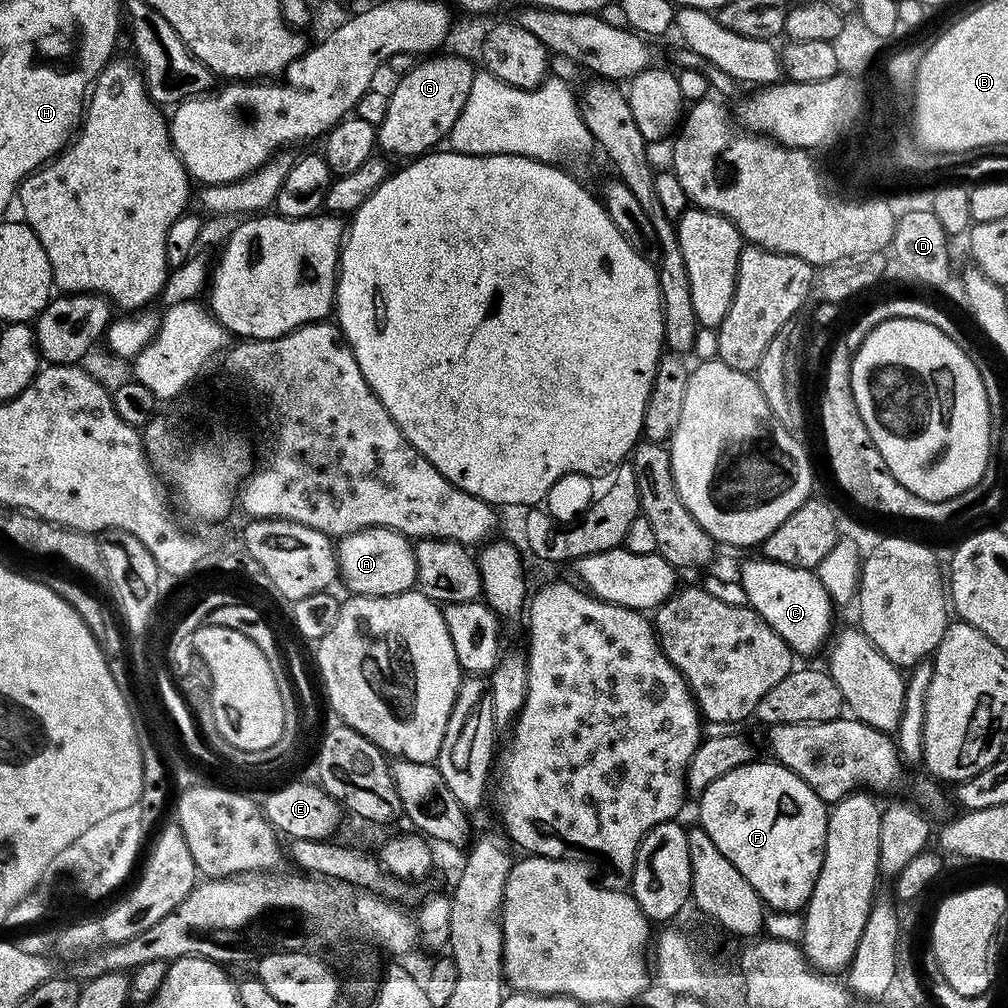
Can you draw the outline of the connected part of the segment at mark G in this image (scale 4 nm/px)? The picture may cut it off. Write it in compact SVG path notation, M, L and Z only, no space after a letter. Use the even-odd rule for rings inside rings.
M436 54L413 63L411 70L395 81L396 89L388 96L388 109L376 130L379 151L384 151L385 157L408 156L404 158L419 158L433 151L462 114L476 73L473 61L451 54Z

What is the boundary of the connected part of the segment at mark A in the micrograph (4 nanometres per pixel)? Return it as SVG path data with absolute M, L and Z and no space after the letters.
M363 528L349 536L339 537L335 545L336 567L339 579L349 589L349 593L358 596L393 596L411 592L416 588L416 567L414 566L413 541L400 532L389 528Z

